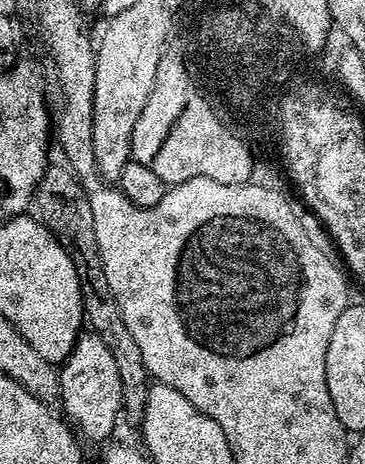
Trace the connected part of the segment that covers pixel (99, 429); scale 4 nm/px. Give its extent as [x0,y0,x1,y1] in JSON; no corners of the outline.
[58,332,125,444]

